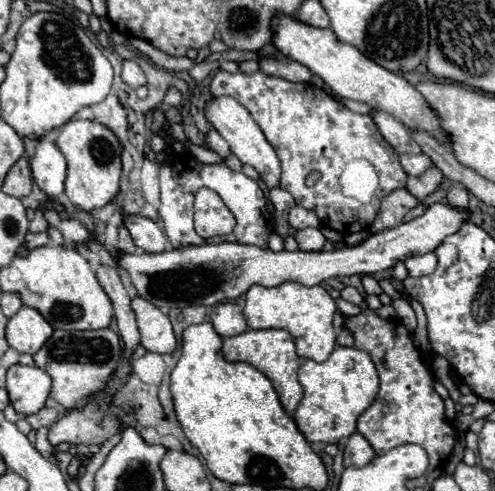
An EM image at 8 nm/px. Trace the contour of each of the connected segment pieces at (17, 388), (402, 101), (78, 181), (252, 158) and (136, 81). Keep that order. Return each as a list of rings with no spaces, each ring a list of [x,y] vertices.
[[[12,365],[6,377],[6,391],[10,395],[10,403],[20,417],[38,413],[48,395],[50,395],[52,379],[44,369]]]
[[[276,19],[276,39],[272,39],[274,45],[290,59],[306,65],[312,73],[320,75],[324,83],[334,89],[336,95],[368,103],[372,109],[386,111],[394,119],[402,121],[410,131],[426,131],[440,143],[448,145],[450,137],[442,129],[440,115],[428,105],[428,101],[416,91],[414,85],[410,85],[402,75],[392,73],[376,63],[372,63],[368,57],[364,57],[356,47],[342,43],[336,39],[332,29],[316,29],[308,27],[306,23],[300,23],[298,19]]]
[[[68,121],[58,137],[56,145],[68,161],[68,177],[66,177],[66,197],[70,203],[80,207],[82,211],[104,209],[118,195],[120,187],[120,147],[116,135],[98,121]]]
[[[218,97],[218,99],[210,99],[210,103],[206,105],[206,117],[210,119],[212,127],[228,141],[232,153],[242,161],[252,165],[258,173],[260,179],[270,187],[278,187],[280,185],[280,159],[274,151],[274,147],[266,141],[262,129],[258,127],[258,123],[252,119],[252,115],[248,113],[246,107],[242,107],[234,97]]]
[[[124,61],[122,65],[122,79],[132,87],[140,87],[140,85],[146,85],[146,75],[144,71],[140,69],[140,65],[136,61]]]

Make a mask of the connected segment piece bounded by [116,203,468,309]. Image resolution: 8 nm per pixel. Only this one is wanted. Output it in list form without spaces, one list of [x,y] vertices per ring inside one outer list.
[[[434,203],[424,215],[404,221],[394,229],[372,233],[358,245],[340,247],[332,251],[270,251],[262,247],[242,243],[204,243],[196,247],[180,247],[164,253],[118,253],[116,263],[128,271],[130,281],[138,297],[150,301],[160,309],[190,307],[190,305],[216,305],[232,301],[244,295],[252,285],[276,287],[286,281],[296,281],[306,287],[320,285],[330,277],[372,275],[394,267],[398,261],[406,261],[412,255],[424,255],[434,251],[444,237],[456,233],[468,219],[464,211],[456,211],[450,205]]]

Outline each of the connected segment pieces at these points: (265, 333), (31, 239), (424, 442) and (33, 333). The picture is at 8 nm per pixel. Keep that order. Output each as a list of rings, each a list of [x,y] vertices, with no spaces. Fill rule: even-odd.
[[[248,329],[240,335],[234,335],[234,337],[228,337],[224,339],[224,357],[228,361],[244,361],[252,367],[256,367],[258,371],[262,371],[274,385],[278,397],[280,397],[280,403],[284,405],[286,413],[292,415],[302,399],[302,387],[298,383],[298,367],[302,363],[302,359],[296,355],[296,349],[294,349],[294,339],[288,331],[284,329]]]
[[[28,233],[26,235],[26,241],[24,241],[24,249],[36,249],[36,247],[42,247],[42,245],[48,245],[48,241],[50,241],[50,237],[48,237],[48,233]]]
[[[364,309],[356,317],[346,317],[344,327],[350,329],[354,335],[354,347],[366,351],[372,357],[380,375],[378,401],[374,401],[360,415],[356,425],[358,433],[368,439],[378,455],[404,443],[416,443],[422,445],[430,457],[428,473],[442,467],[454,449],[458,433],[444,417],[444,401],[434,391],[432,373],[422,361],[422,355],[414,345],[410,331],[402,325],[400,319],[386,321],[370,309]]]
[[[22,307],[6,325],[6,341],[18,353],[36,355],[50,335],[52,327],[32,307]]]

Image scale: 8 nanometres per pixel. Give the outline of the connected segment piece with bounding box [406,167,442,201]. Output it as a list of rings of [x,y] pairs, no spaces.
[[[432,167],[432,171],[426,171],[424,175],[418,175],[418,177],[408,177],[408,183],[406,183],[406,189],[416,197],[416,199],[424,199],[428,197],[442,181],[442,175],[440,171],[436,171],[436,167]]]

